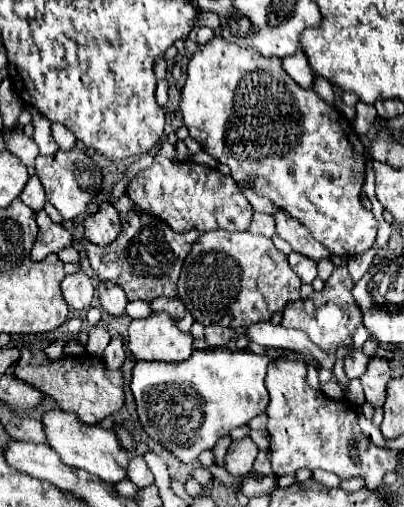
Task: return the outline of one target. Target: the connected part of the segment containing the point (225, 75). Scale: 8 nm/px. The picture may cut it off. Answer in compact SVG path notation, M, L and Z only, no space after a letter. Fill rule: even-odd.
M212 38L210 42L198 46L196 54L192 56L190 64L188 64L188 76L186 76L186 84L182 88L182 98L180 98L180 112L182 112L182 118L184 118L184 126L188 128L190 136L194 140L198 140L200 144L204 144L206 152L212 154L220 164L226 164L230 168L230 176L236 180L236 182L242 182L242 180L254 180L254 190L260 194L260 196L266 196L270 198L280 210L288 212L292 218L300 220L308 230L310 234L320 242L324 244L332 254L336 256L356 256L356 254L362 254L366 252L368 248L372 248L374 240L376 240L376 220L374 220L374 214L370 210L366 210L360 202L360 190L362 190L362 184L364 184L364 170L366 170L366 162L364 162L364 146L360 144L360 138L358 134L354 132L352 124L346 122L346 116L340 116L340 112L328 102L324 102L314 90L304 90L300 88L284 70L282 70L282 62L278 58L266 58L262 56L260 52L256 52L254 48L240 48L236 44L230 44L226 42L224 38Z

